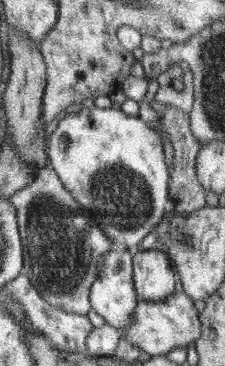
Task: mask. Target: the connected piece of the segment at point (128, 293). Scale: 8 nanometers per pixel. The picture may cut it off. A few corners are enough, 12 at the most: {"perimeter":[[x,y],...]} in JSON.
{"perimeter":[[115,248],[98,261],[93,309],[123,331],[139,299],[134,251]]}

